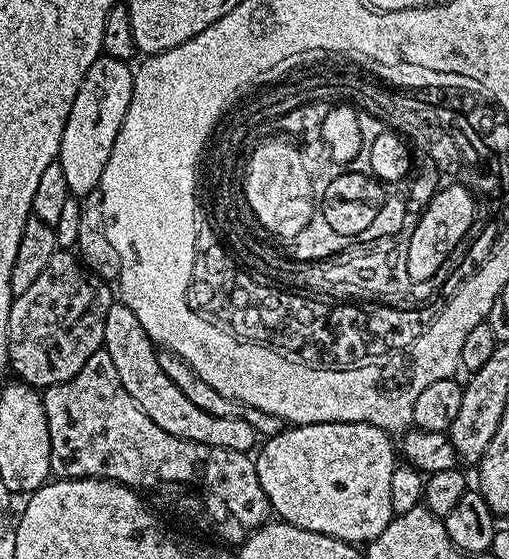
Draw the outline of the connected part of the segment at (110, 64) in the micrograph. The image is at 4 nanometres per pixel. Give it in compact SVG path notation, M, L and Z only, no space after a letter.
M102 55L95 59L95 63L91 63L91 67L87 67L83 83L79 83L79 95L75 95L75 103L71 103L71 115L67 115L67 127L63 127L59 154L63 175L67 175L67 187L70 194L78 199L86 199L85 197L91 196L92 193L94 196L100 190L103 167L107 167L107 159L111 159L111 147L115 147L115 135L119 135L119 127L123 127L127 107L131 107L133 75L134 70L129 61Z

